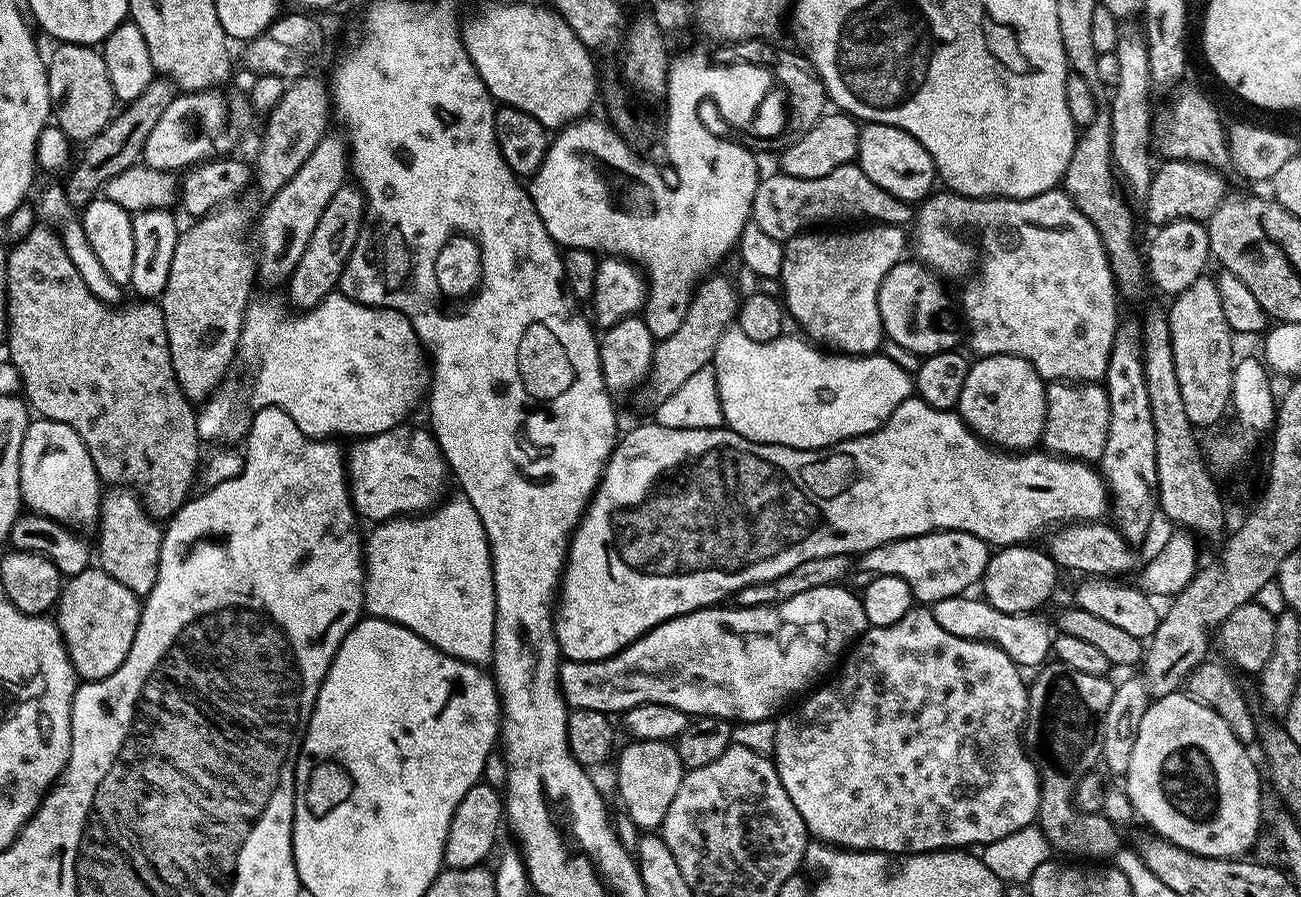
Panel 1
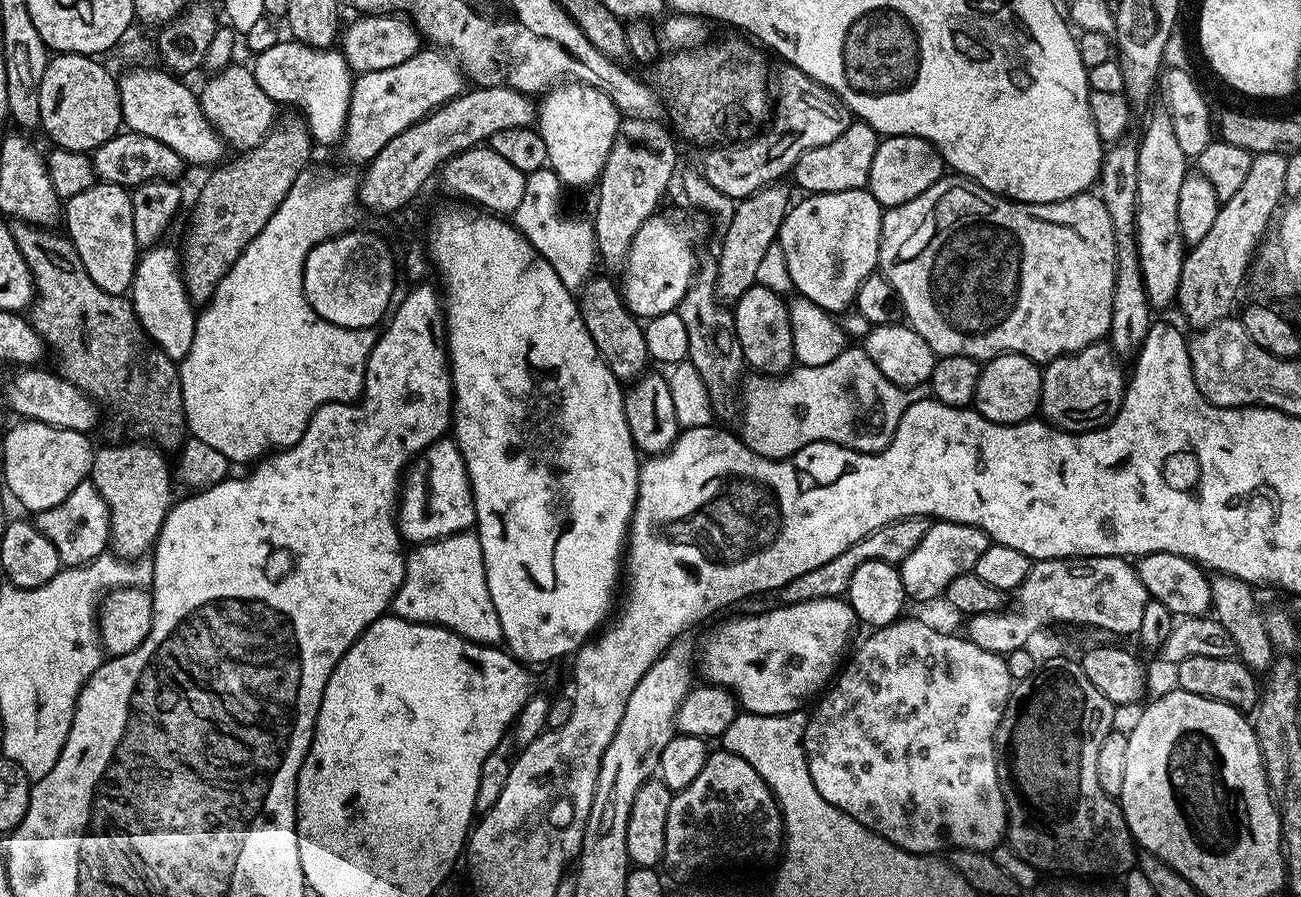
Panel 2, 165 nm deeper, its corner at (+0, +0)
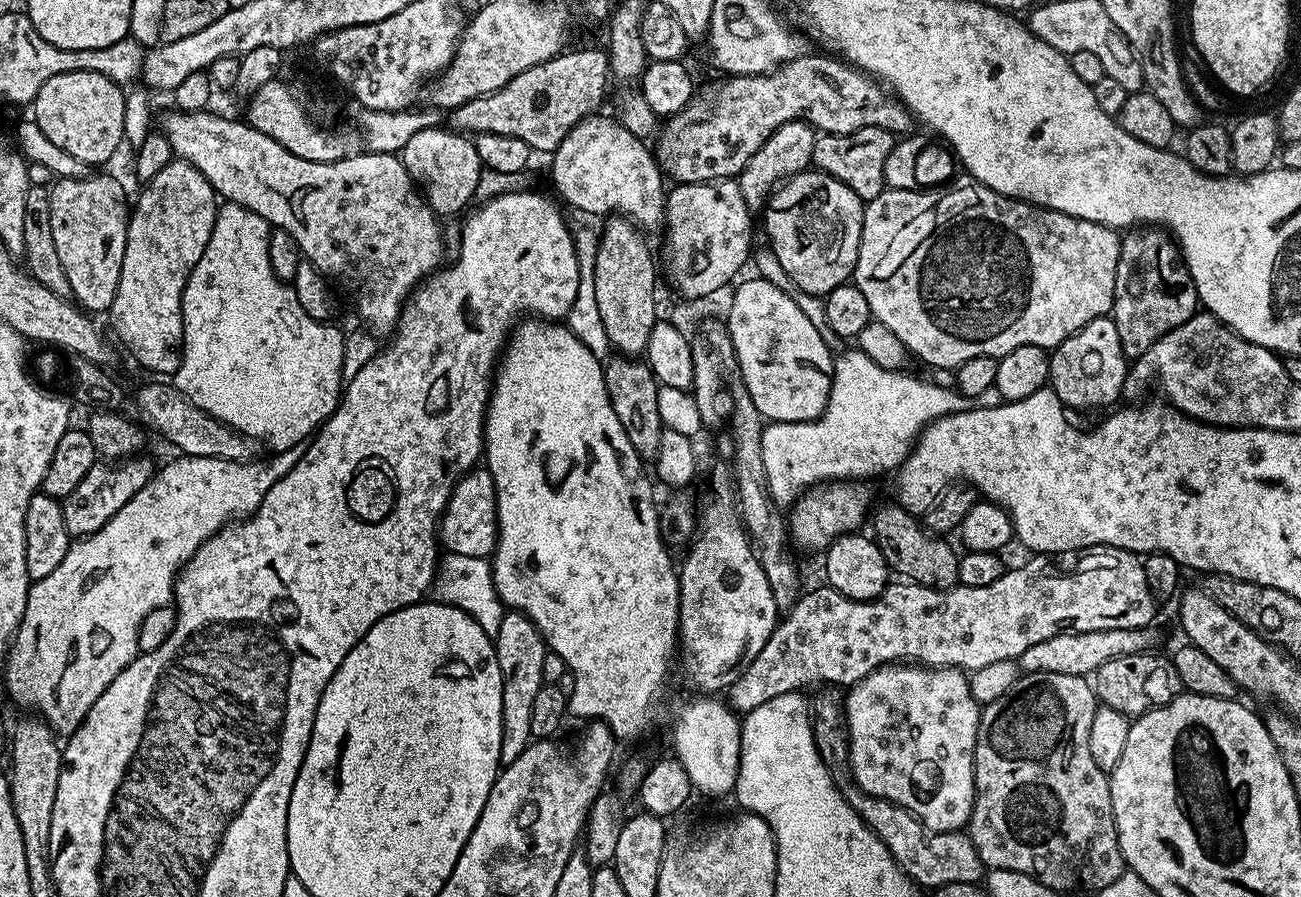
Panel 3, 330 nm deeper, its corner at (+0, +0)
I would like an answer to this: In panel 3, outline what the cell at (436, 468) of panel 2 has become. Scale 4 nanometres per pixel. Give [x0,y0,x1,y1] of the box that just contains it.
[438,466,496,558]

